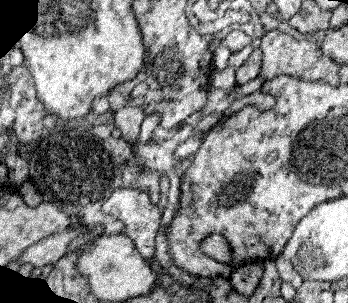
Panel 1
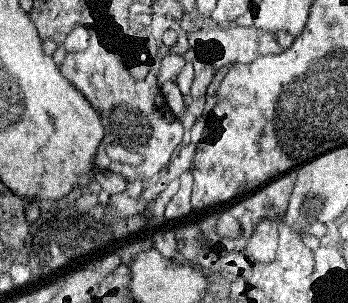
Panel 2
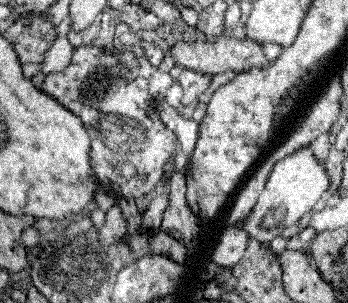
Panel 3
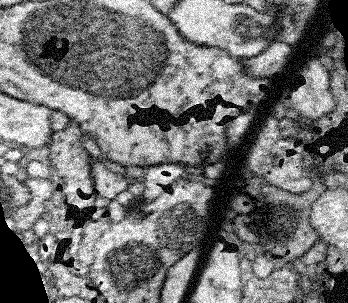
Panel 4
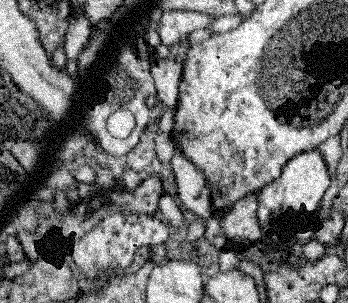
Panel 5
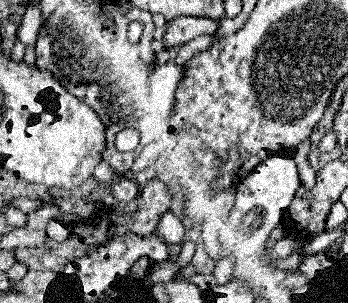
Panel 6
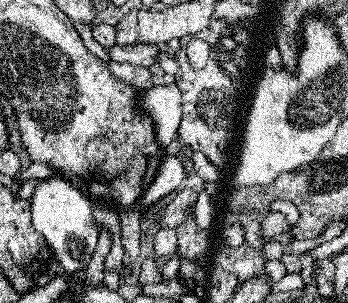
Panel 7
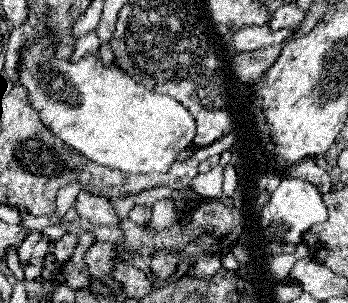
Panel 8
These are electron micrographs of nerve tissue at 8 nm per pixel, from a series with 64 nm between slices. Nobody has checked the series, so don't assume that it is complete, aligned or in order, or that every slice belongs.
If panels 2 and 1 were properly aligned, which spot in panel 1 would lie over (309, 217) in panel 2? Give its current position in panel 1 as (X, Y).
(296, 269)

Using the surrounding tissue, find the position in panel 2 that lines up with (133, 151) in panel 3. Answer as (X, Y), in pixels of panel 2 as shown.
(145, 143)

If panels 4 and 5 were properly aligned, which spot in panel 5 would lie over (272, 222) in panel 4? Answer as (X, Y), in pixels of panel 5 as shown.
(49, 212)

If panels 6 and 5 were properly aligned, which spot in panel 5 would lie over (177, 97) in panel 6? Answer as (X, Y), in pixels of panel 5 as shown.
(185, 91)

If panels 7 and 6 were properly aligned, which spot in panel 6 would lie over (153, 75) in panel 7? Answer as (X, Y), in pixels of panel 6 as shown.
(182, 50)

